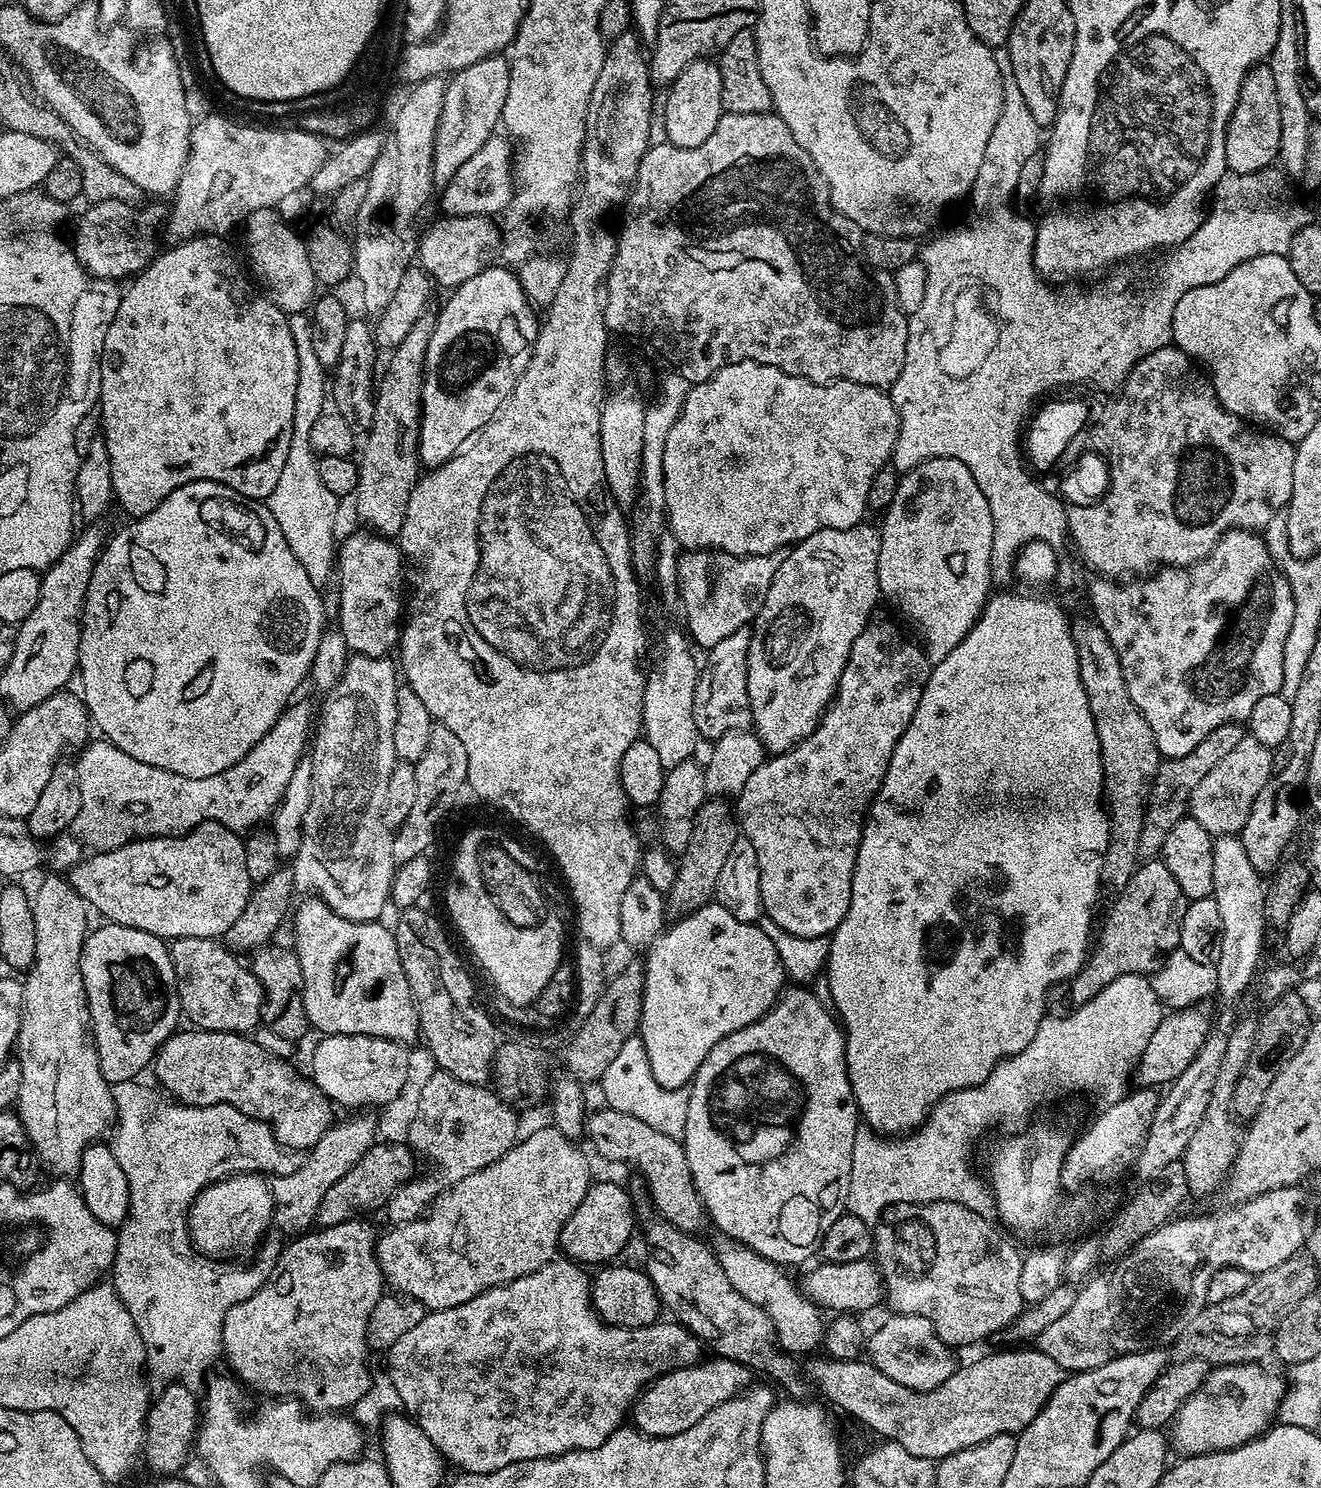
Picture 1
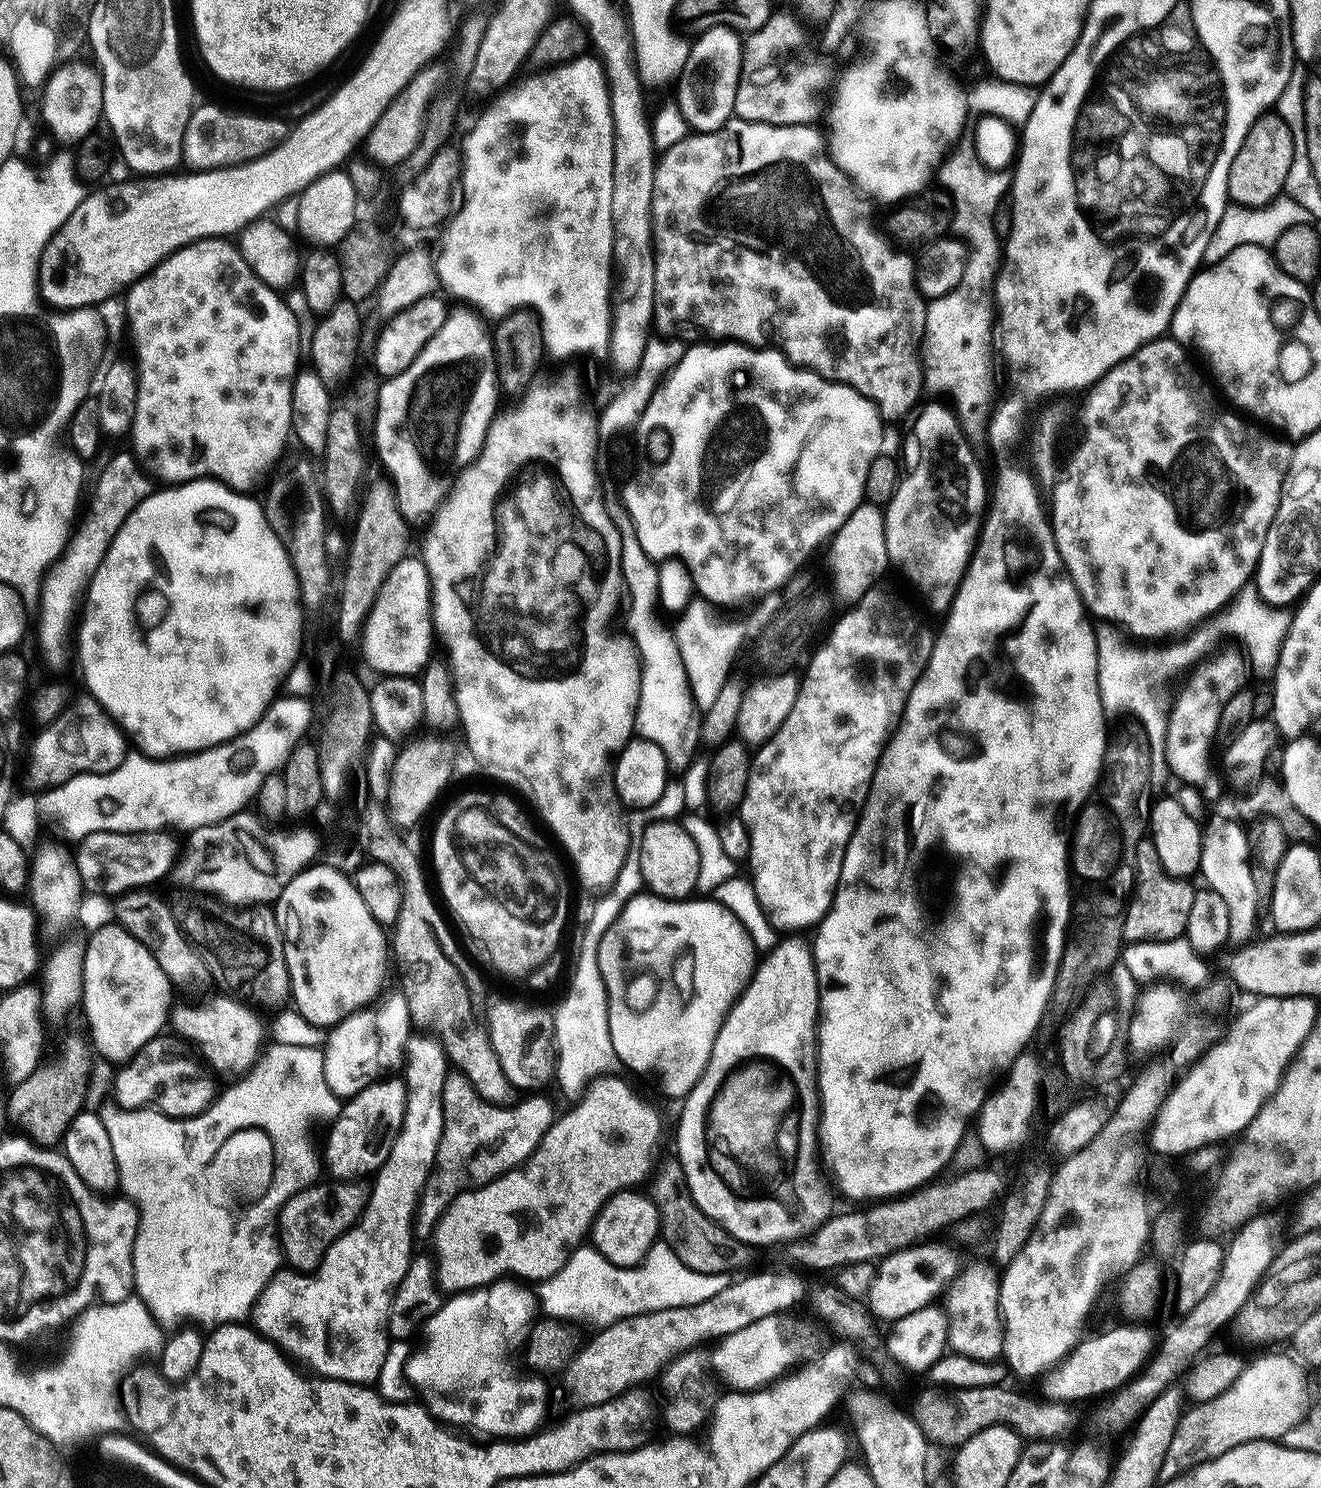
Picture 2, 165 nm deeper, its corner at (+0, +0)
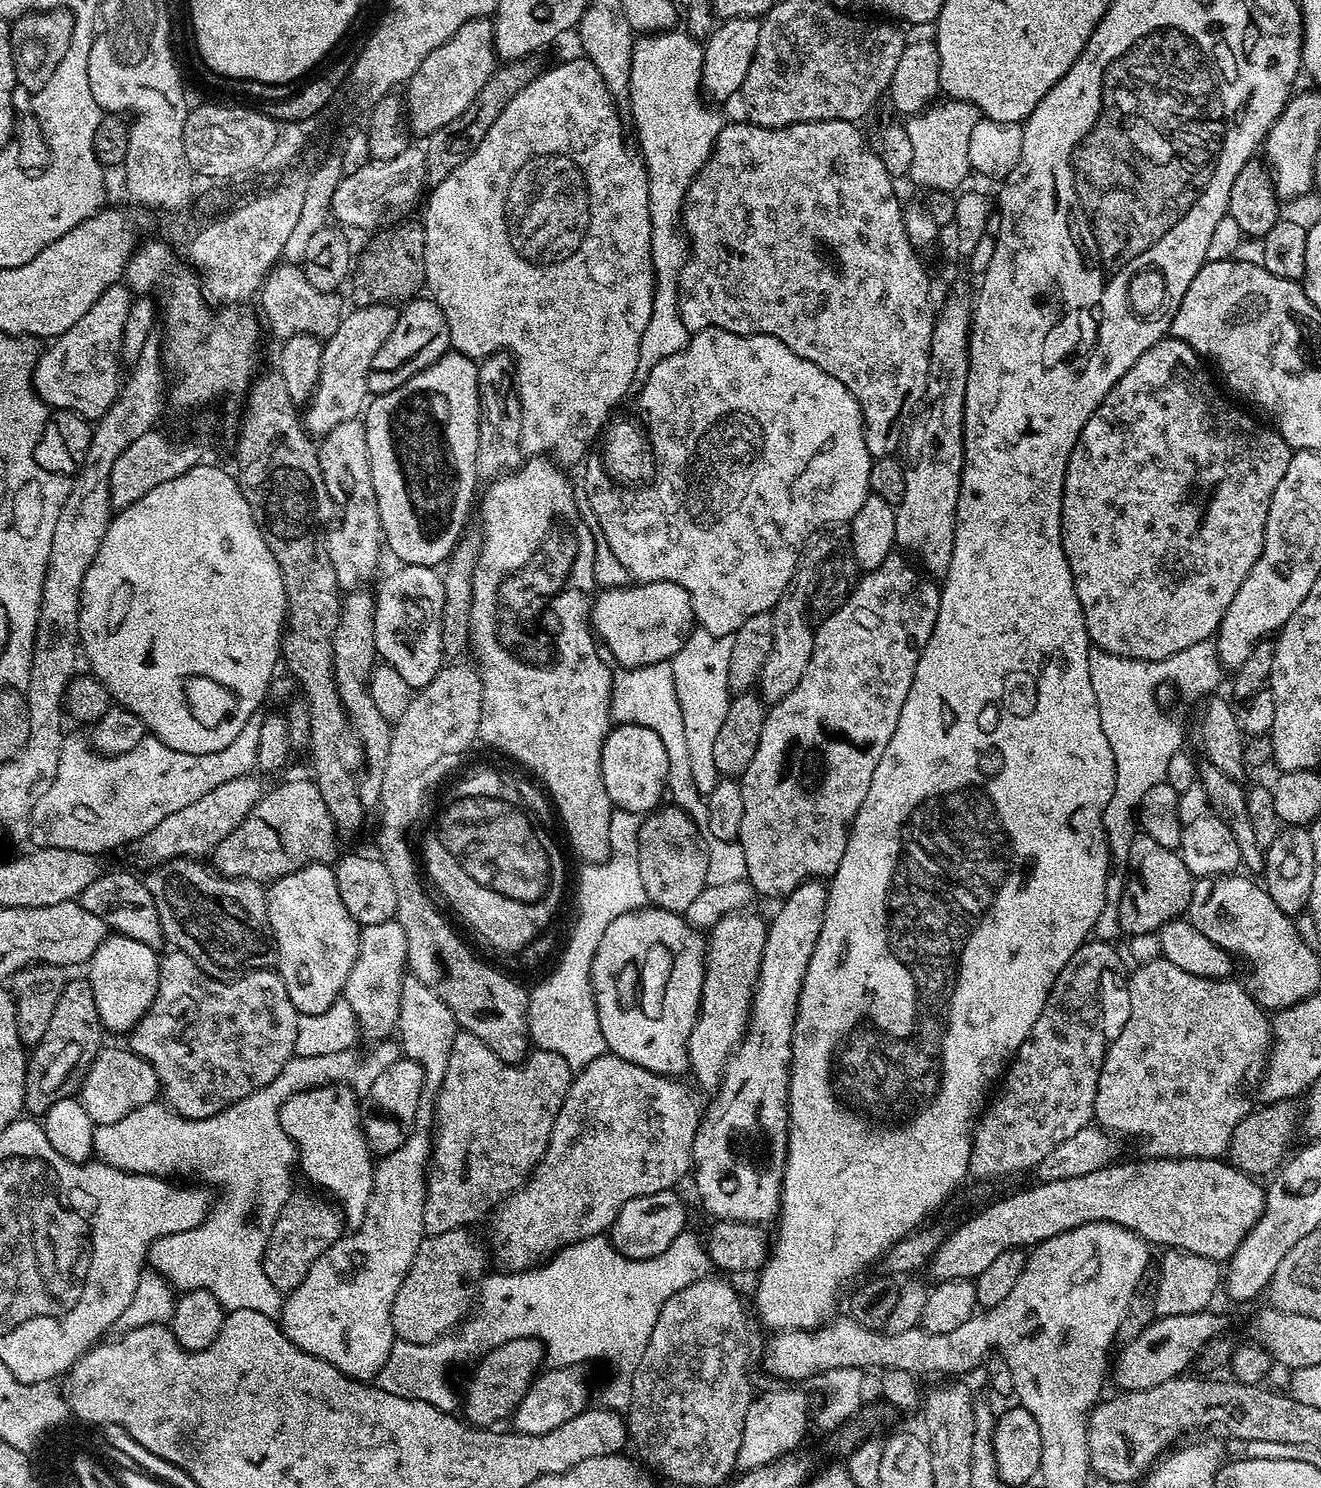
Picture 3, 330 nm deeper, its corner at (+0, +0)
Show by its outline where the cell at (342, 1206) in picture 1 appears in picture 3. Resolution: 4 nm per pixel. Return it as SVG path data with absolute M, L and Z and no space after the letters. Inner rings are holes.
M299 1192L289 1196L276 1213L272 1227L268 1229L268 1245L264 1251L266 1278L270 1278L272 1285L284 1294L298 1287L312 1263L346 1232L346 1221L335 1203Z

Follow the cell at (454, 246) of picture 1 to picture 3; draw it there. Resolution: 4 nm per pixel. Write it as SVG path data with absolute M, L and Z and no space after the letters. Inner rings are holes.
M391 303L353 307L340 320L338 330L334 330L330 339L323 341L322 370L318 374L316 391L302 412L302 423L313 437L322 438L334 430L334 426L357 419L365 411L370 396L370 362L374 362L374 354L378 354L382 342L390 338L397 315L397 309Z

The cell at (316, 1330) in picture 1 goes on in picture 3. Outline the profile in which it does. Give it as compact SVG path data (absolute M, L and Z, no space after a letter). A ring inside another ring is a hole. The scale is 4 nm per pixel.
M411 974L405 975L402 982L400 1017L396 1027L403 1055L416 1062L424 1071L424 1085L417 1106L415 1125L405 1138L404 1144L375 1165L372 1174L372 1196L368 1199L368 1210L363 1224L358 1230L349 1231L333 1242L312 1263L306 1278L283 1297L278 1313L278 1323L284 1329L286 1338L294 1342L294 1346L298 1346L314 1358L322 1358L330 1362L330 1366L334 1366L345 1376L361 1382L368 1382L376 1377L382 1370L382 1362L386 1362L386 1354L390 1354L390 1346L394 1339L392 1331L394 1298L398 1294L398 1286L402 1286L402 1278L406 1278L414 1262L414 1254L418 1254L418 1246L426 1235L424 1203L434 1139L432 1133L434 1101L442 1086L442 1078L446 1078L446 1062L450 1062L450 1046L454 1046L454 1038L458 1031L450 1006L446 1006L446 1002L442 1002L442 998L438 998L438 994L434 994L434 990L426 986L426 982Z

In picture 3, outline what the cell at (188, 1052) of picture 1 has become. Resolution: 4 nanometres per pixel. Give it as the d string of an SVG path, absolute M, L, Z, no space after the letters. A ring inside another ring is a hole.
M101 1047L88 1067L84 1082L80 1085L78 1099L80 1105L90 1114L93 1124L109 1124L118 1122L118 1118L126 1118L136 1108L153 1103L161 1095L160 1079L150 1062L138 1054L134 1054L127 1047Z

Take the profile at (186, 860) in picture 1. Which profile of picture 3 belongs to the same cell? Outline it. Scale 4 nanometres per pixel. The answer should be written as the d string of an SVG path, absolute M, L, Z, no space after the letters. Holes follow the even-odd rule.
M311 779L288 780L281 788L263 793L245 820L222 838L210 860L223 876L271 882L307 864L331 861L337 855L336 840L336 827L316 783Z

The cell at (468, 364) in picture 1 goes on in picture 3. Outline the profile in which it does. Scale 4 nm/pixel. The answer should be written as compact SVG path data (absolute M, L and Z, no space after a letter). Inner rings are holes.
M455 350L445 352L438 362L414 374L414 378L398 386L398 390L373 395L367 401L362 419L366 446L370 446L370 474L374 478L374 494L378 498L380 531L387 551L389 548L400 559L401 565L427 568L443 565L465 531L464 523L468 520L468 511L471 508L473 511L477 495L476 459L480 433L477 361Z

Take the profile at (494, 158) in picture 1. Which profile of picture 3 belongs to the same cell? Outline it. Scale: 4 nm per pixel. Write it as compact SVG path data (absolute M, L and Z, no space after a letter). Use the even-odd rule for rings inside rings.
M409 146L402 154L398 154L398 158L372 160L362 166L358 173L344 177L334 190L331 219L345 229L376 227L379 229L381 227L379 224L387 216L400 216L403 212L410 211L419 202L420 195L422 200L425 195L424 188L426 192L424 158L421 149Z

